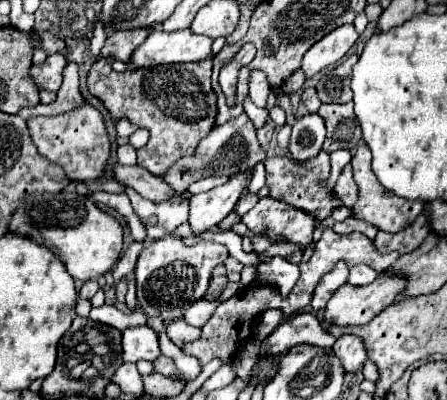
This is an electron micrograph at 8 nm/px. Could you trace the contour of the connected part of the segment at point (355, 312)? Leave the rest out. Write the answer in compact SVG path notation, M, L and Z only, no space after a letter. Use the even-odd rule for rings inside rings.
M386 273L378 275L374 283L364 287L352 287L346 283L324 307L324 321L342 327L364 325L394 303L394 295L398 295L400 289L402 283L398 283L398 279L386 279Z

